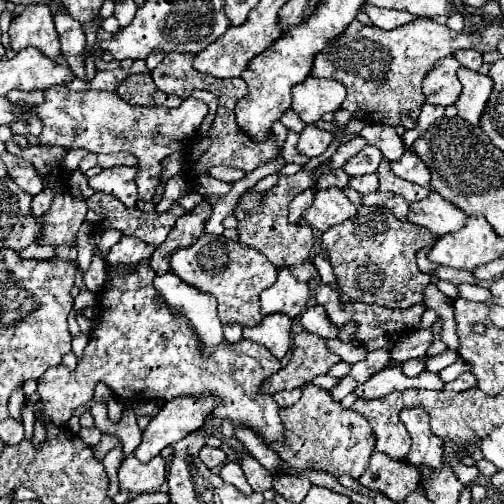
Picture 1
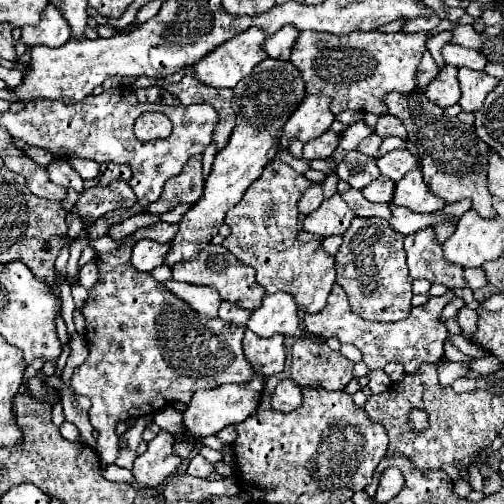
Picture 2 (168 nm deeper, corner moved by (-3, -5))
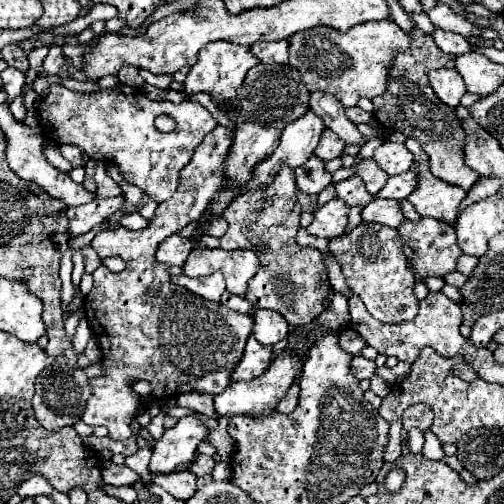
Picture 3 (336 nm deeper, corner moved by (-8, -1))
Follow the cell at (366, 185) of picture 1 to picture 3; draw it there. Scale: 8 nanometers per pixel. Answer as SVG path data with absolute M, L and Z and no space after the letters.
M406 171L406 173L400 173L400 175L388 177L388 181L386 181L386 185L382 187L382 191L378 193L378 197L402 201L402 199L406 199L416 187L418 187L418 177L416 177L416 173Z

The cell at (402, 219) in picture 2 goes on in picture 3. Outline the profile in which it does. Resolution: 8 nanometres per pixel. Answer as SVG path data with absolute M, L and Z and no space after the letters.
M374 197L372 203L368 203L362 209L362 221L364 223L380 223L380 225L396 229L402 223L402 219L404 219L404 215L398 209L398 201L392 201L392 199Z

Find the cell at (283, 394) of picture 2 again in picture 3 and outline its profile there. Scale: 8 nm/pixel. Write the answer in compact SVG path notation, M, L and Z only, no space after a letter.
M294 383L294 385L288 389L288 395L278 403L276 411L280 411L280 413L292 413L296 405L298 405L298 383Z

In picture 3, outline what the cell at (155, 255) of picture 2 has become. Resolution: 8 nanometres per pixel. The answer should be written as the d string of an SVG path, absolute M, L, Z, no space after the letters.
M174 233L168 239L164 239L156 251L156 259L160 263L168 263L168 265L184 265L186 257L190 255L190 251L194 249L194 243L190 239L182 239L182 235Z

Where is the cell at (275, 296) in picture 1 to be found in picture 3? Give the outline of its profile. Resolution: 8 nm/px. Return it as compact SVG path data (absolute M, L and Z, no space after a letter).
M258 309L254 315L254 331L252 335L260 345L276 345L288 335L288 323L284 323L284 317L276 311Z

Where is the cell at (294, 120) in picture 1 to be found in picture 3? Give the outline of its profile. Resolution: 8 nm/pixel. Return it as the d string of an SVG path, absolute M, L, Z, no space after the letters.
M312 155L304 167L296 169L296 185L308 195L320 193L330 183L332 175L324 169L324 161L320 161L316 155Z

